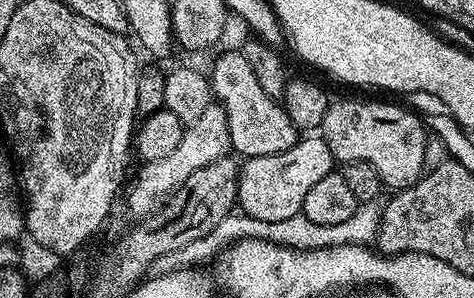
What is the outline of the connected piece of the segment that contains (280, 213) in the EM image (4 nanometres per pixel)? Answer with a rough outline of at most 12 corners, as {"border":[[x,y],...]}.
{"border":[[323,136],[282,154],[249,156],[235,181],[239,211],[282,222],[292,208],[292,158],[315,186],[334,170]]}

